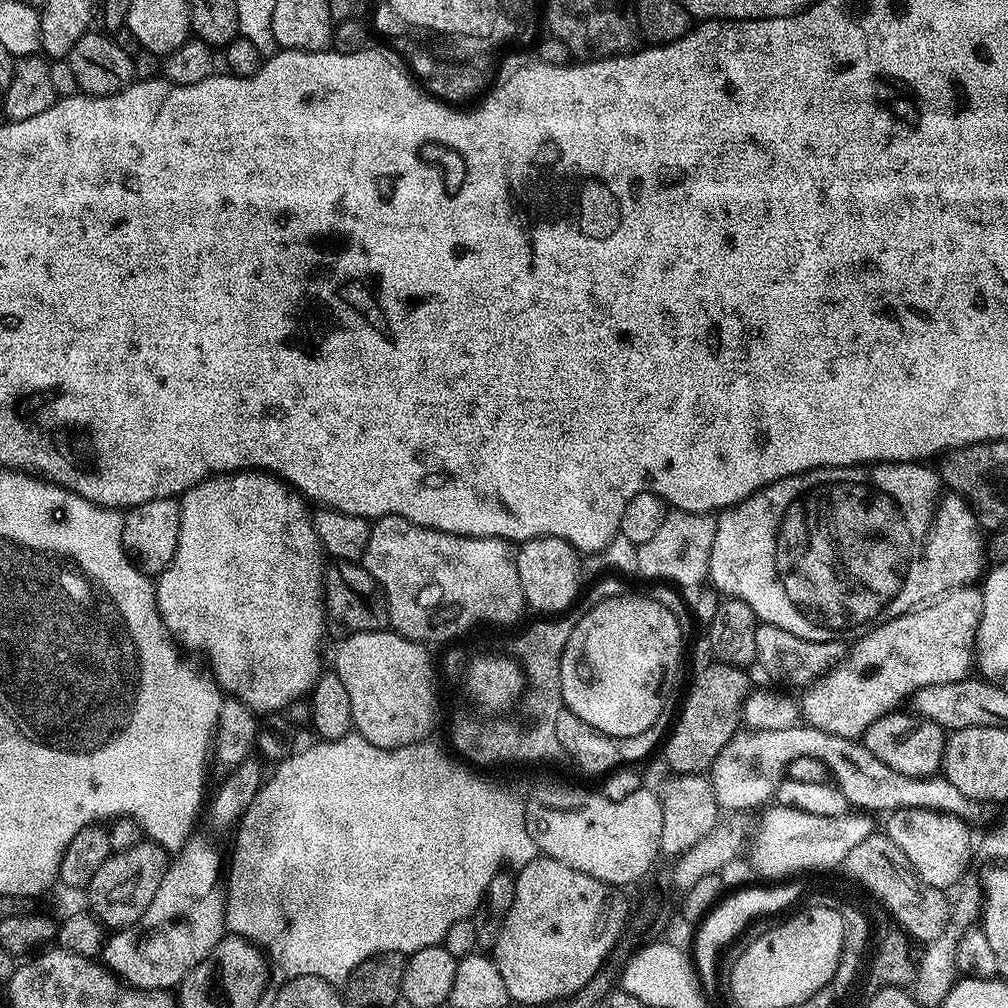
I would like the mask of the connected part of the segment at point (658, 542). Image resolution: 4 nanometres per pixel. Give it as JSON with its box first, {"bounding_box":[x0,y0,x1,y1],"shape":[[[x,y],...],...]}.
{"bounding_box":[636,509,717,586],"shape":[[[673,509],[663,520],[661,529],[649,542],[637,545],[636,568],[646,578],[682,586],[696,586],[708,577],[710,547],[717,533],[716,519],[709,513]]]}

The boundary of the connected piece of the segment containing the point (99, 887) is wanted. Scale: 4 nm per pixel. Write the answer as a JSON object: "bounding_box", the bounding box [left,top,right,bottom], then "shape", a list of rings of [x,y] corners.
{"bounding_box":[86,842,166,931],"shape":[[[142,842],[136,847],[108,857],[106,862],[98,868],[96,874],[88,883],[86,895],[88,895],[87,907],[91,915],[103,926],[109,927],[109,931],[120,931],[128,928],[134,922],[140,920],[146,907],[150,906],[155,891],[166,867],[165,851],[159,845]]]}

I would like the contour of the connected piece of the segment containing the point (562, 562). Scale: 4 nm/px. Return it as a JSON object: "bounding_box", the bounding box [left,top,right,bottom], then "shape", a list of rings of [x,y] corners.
{"bounding_box":[515,536,581,614],"shape":[[[539,536],[523,541],[515,549],[516,569],[518,570],[518,582],[522,586],[525,605],[532,608],[536,614],[563,614],[573,607],[576,600],[576,591],[580,588],[580,560],[581,553],[568,542],[553,536]]]}

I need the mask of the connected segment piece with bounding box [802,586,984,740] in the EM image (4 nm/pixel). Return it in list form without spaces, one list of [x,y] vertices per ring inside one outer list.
[[[961,586],[939,597],[935,602],[913,608],[885,624],[878,624],[865,636],[855,641],[856,668],[833,667],[827,676],[820,677],[807,689],[802,699],[802,712],[807,723],[814,728],[838,734],[847,740],[863,737],[864,732],[875,720],[887,712],[897,711],[900,704],[907,701],[922,686],[934,686],[938,682],[958,682],[969,675],[974,664],[976,631],[982,614],[983,591],[976,586]]]

